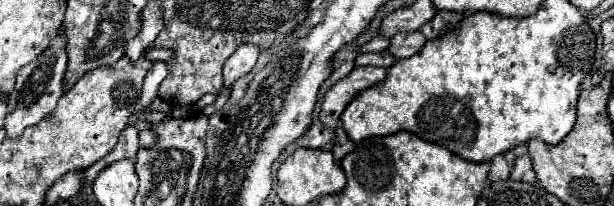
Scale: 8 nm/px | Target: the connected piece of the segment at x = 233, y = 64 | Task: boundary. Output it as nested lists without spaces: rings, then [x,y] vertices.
[[[244,45],[244,47],[238,47],[234,51],[234,55],[224,63],[224,71],[222,71],[224,73],[224,87],[226,89],[232,89],[232,85],[240,77],[248,75],[254,69],[258,53],[260,51],[256,51],[256,47],[252,47],[252,45]]]

